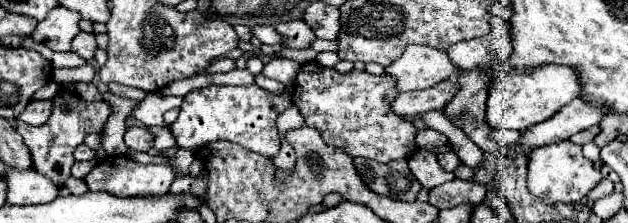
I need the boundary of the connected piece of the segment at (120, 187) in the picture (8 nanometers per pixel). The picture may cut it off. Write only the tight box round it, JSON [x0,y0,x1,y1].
[85,148,193,196]

